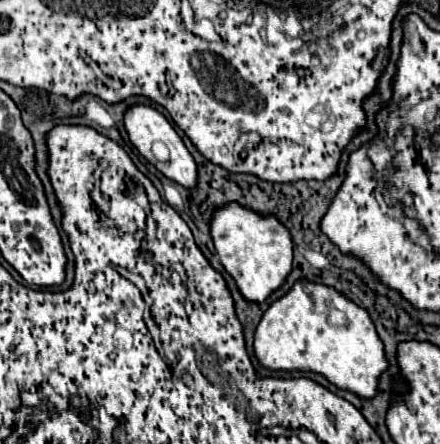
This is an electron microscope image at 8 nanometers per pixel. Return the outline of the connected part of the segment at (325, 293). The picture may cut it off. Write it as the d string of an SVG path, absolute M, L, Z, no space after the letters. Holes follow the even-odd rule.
M308 280L296 282L284 298L276 300L264 312L264 316L256 328L256 334L254 334L254 354L260 362L260 366L270 372L280 372L280 370L282 372L296 372L296 370L298 372L316 372L316 374L322 374L336 388L348 390L364 400L376 396L378 380L380 380L382 372L388 370L384 344L382 344L378 332L374 330L374 324L372 324L368 312L362 310L360 306L356 306L354 302L350 302L348 298L344 298L334 288L322 286L322 284L312 284ZM334 308L342 310L348 316L350 326L332 326L328 322L328 314Z

